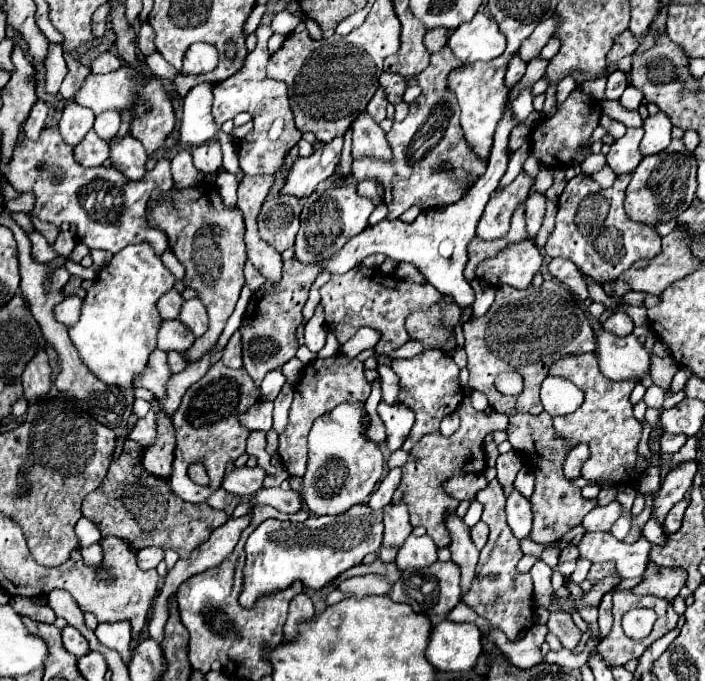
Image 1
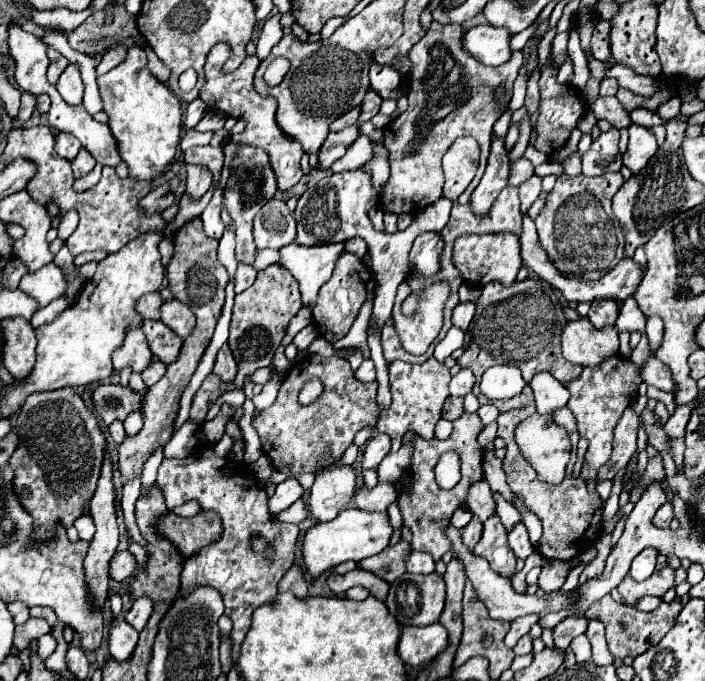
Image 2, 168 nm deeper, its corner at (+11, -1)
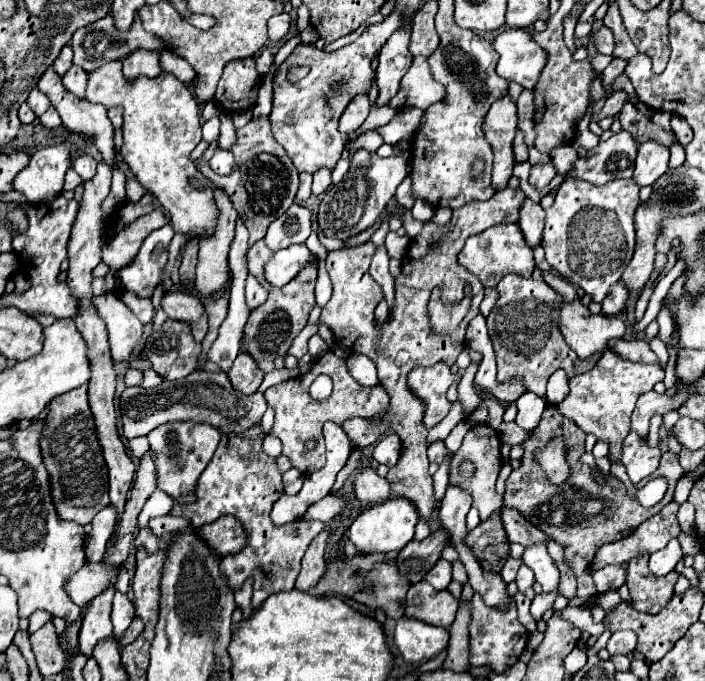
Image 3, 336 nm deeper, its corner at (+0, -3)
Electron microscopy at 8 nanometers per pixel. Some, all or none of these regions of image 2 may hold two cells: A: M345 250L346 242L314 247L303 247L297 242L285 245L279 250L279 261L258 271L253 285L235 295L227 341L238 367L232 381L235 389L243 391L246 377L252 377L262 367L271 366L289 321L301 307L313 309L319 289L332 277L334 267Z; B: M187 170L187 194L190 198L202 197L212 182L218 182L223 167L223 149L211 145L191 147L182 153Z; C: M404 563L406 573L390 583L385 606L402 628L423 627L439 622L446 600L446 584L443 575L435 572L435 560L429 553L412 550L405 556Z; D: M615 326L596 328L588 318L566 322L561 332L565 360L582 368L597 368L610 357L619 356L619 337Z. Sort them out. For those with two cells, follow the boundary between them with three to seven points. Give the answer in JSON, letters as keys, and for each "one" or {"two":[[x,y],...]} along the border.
{"A":{"two":[[277,262],[287,269],[296,280],[302,306]]},"B":{"two":[[185,163],[191,162],[197,165],[204,165],[209,170],[214,181]]},"C":{"two":[[434,571],[427,574],[406,572]]},"D":"one"}

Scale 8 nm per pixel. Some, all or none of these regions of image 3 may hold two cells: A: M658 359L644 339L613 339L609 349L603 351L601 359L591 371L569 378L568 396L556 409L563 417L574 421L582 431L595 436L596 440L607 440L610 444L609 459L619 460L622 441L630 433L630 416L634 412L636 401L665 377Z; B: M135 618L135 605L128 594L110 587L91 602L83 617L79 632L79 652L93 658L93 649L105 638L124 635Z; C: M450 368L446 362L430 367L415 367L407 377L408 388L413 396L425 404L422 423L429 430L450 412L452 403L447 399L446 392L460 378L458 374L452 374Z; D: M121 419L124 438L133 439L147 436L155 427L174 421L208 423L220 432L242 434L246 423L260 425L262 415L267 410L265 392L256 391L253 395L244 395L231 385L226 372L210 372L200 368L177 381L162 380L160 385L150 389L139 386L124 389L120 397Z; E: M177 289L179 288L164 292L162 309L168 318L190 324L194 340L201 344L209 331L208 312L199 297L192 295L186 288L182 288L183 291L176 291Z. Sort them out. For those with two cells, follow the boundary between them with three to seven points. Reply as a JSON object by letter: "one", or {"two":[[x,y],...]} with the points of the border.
{"A":{"two":[[609,349],[628,360],[657,364]]},"B":{"two":[[115,590],[111,598],[110,609],[113,635]]},"C":"one","D":"one","E":"one"}

